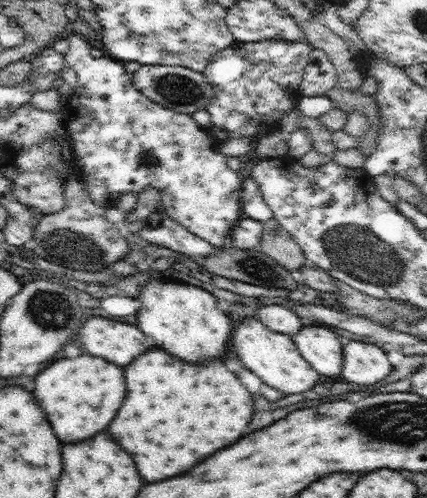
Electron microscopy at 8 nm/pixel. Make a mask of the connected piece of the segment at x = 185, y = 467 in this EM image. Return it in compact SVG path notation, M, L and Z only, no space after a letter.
M154 348L124 370L128 394L108 432L130 452L148 482L180 476L216 450L238 442L254 412L254 398L224 362L188 364Z

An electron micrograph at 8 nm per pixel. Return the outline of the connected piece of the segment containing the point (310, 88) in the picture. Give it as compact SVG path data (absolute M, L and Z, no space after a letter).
M313 47L300 83L302 96L324 95L336 86L337 75L336 67L329 56L323 50Z

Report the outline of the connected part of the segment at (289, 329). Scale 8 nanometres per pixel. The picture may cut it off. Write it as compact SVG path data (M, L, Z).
M271 304L260 308L256 318L262 321L270 330L281 332L285 335L294 335L303 327L300 316L293 308L286 305Z

